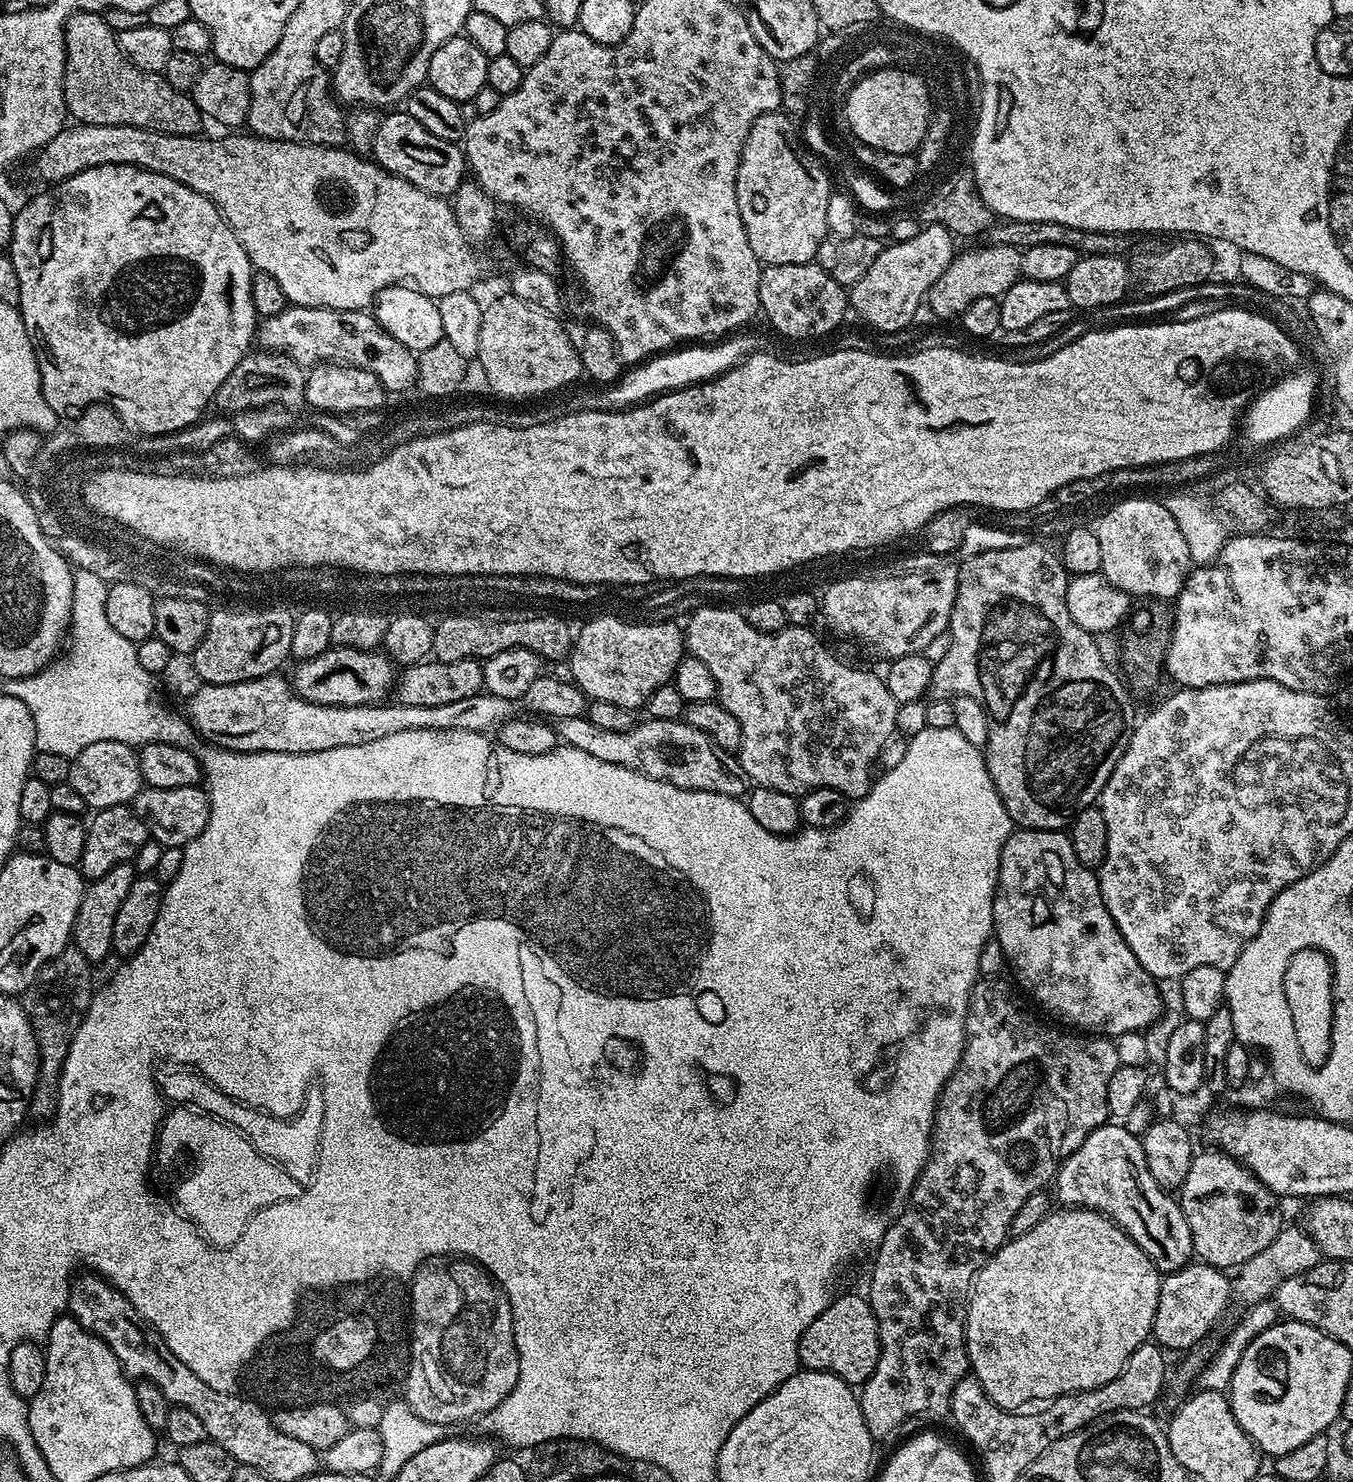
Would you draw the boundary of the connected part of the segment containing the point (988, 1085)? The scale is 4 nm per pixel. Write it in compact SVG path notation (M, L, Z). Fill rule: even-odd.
M981 978L972 987L966 1014L964 1053L961 1054L960 1064L946 1082L943 1092L940 1093L940 1101L936 1104L936 1122L932 1125L932 1150L928 1154L928 1161L924 1163L924 1169L920 1171L920 1176L907 1197L908 1209L897 1220L893 1219L889 1223L883 1240L874 1252L876 1265L872 1268L872 1285L869 1286L868 1292L866 1291L866 1299L871 1304L872 1313L878 1322L880 1357L874 1374L858 1392L862 1418L866 1422L866 1430L870 1430L873 1441L892 1440L896 1432L902 1431L903 1428L912 1428L915 1424L928 1424L931 1420L940 1420L951 1413L954 1386L958 1386L960 1379L970 1372L968 1343L964 1341L964 1324L968 1320L968 1297L972 1290L972 1281L975 1280L980 1267L1003 1246L1005 1240L1009 1239L1008 1227L1014 1214L1018 1214L1018 1206L1022 1206L1024 1201L1022 1192L1016 1189L1016 1168L1008 1161L1015 1154L1016 1147L1021 1144L1022 1147L1029 1148L1037 1170L1052 1174L1070 1153L1078 1150L1082 1142L1086 1142L1086 1138L1095 1128L1101 1128L1109 1119L1106 1086L1110 1086L1114 1070L1122 1063L1120 1052L1107 1036L1068 1032L1047 1028L1030 1009L1024 1008L1019 994L1004 981L1004 978Z

